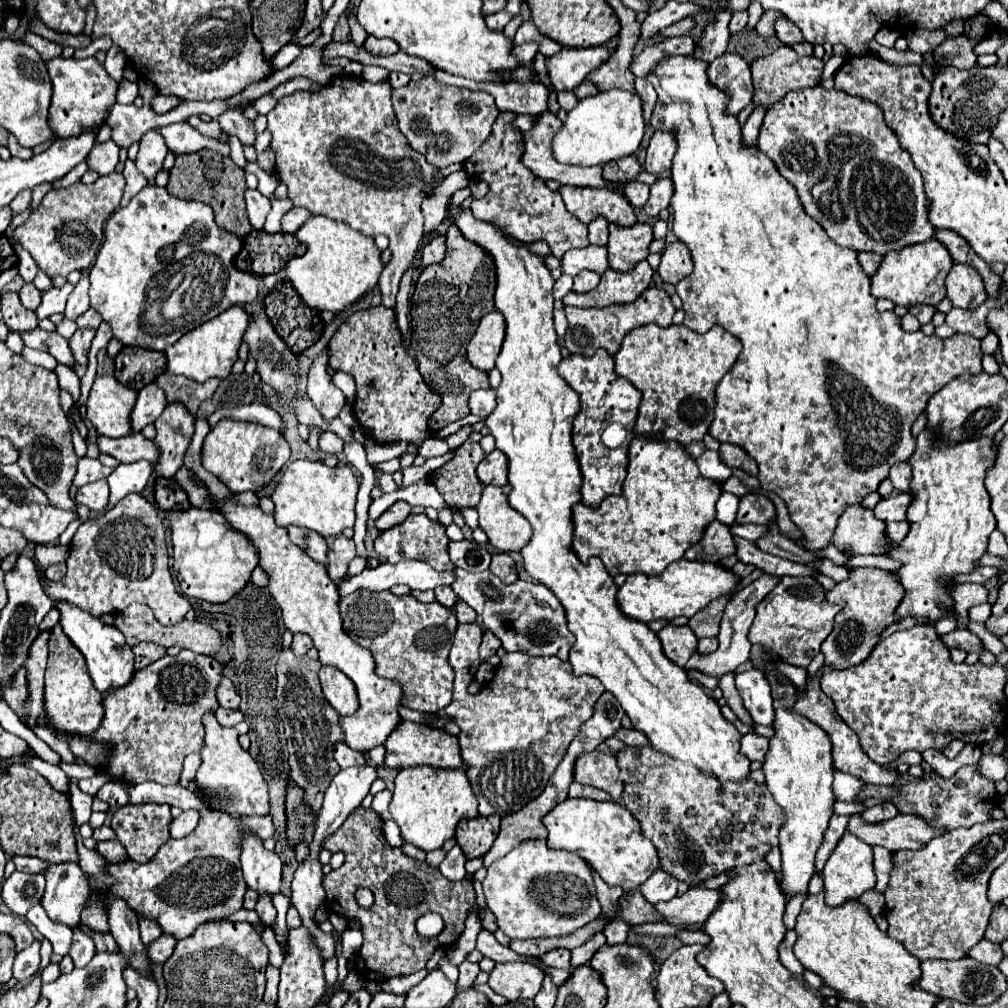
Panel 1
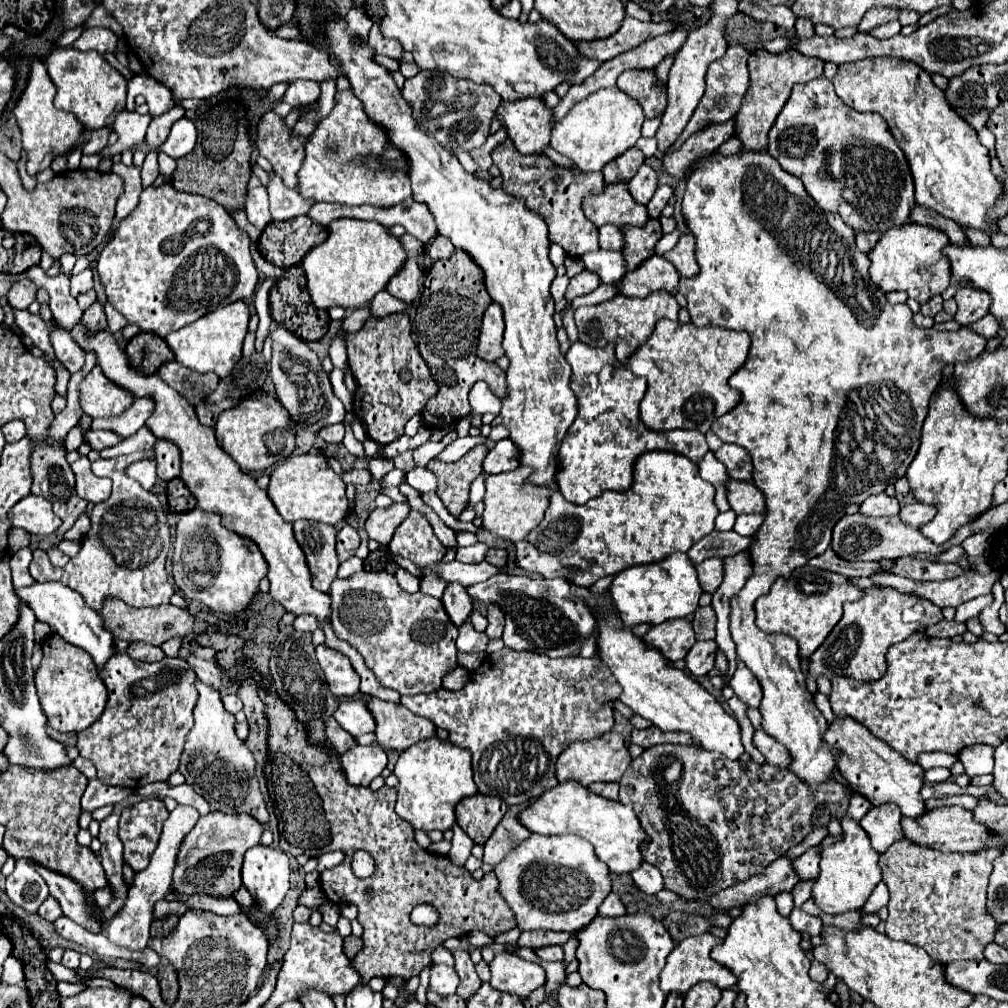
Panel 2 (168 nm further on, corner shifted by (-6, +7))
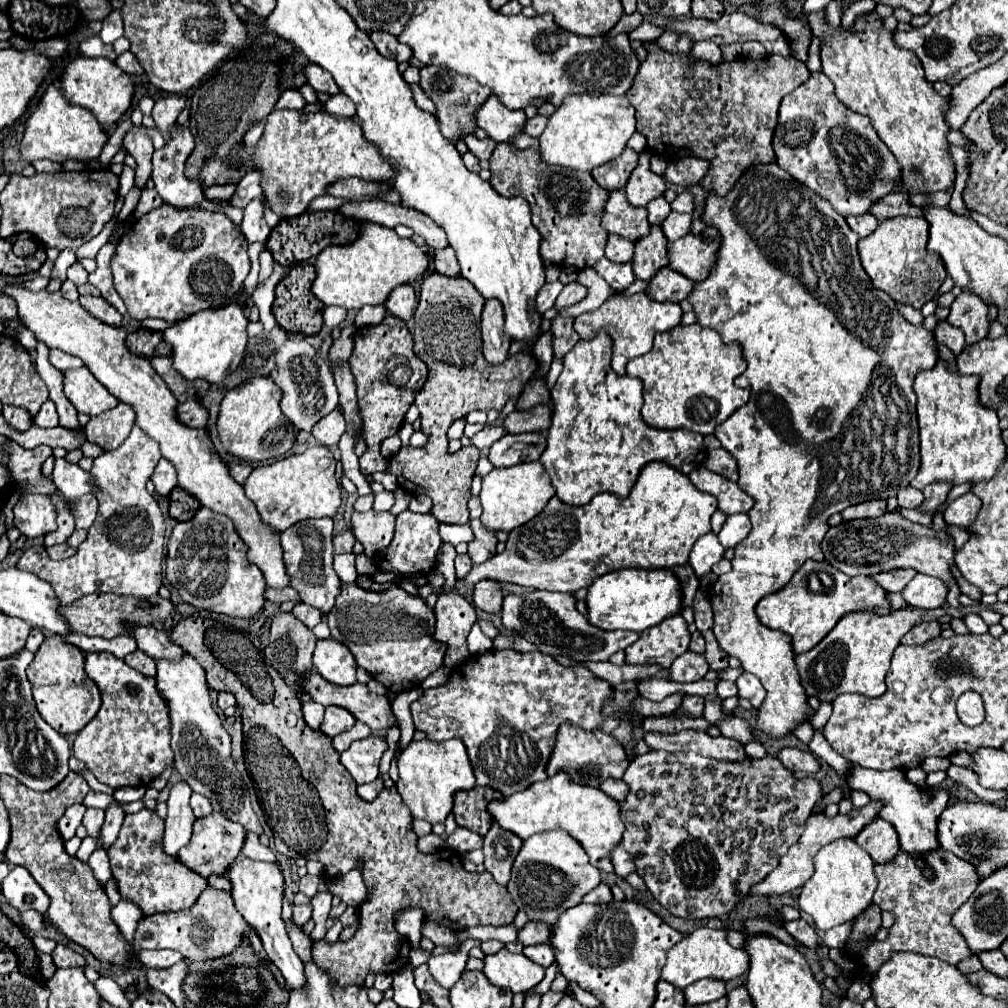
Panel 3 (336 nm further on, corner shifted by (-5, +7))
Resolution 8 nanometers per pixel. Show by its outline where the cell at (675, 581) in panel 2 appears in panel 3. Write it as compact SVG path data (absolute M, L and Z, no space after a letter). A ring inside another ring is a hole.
M616 570L590 584L586 594L586 620L600 630L644 632L666 616L680 612L680 582L672 570Z

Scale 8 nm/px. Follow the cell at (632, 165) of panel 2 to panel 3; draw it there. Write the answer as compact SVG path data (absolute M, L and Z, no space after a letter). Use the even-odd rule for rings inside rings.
M626 148L622 152L622 156L610 160L610 164L602 164L602 166L594 168L592 176L606 190L620 190L626 186L636 164L638 164L638 154L630 148Z

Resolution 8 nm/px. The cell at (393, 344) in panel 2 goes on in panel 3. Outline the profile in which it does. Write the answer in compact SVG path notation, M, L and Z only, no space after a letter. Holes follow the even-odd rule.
M386 316L380 324L376 326L364 326L358 328L354 332L354 350L350 356L350 368L352 374L356 378L356 392L358 392L358 406L360 406L360 416L364 420L362 424L362 438L368 444L368 450L364 452L364 456L360 456L360 470L364 476L370 476L374 472L382 472L386 470L388 460L380 454L380 442L392 434L398 432L398 428L404 422L404 414L406 410L412 406L416 392L422 388L422 382L428 376L428 368L426 364L414 354L412 350L412 334L408 332L406 324L394 316Z

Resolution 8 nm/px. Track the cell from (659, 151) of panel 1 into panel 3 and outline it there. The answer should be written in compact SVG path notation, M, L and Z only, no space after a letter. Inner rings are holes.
M696 42L690 56L694 60L702 58L702 60L708 60L708 62L722 62L722 58L724 58L720 46L714 44L714 42Z

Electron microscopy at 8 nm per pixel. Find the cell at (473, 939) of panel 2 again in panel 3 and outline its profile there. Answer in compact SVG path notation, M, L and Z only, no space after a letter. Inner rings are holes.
M467 939L460 946L460 950L456 950L456 952L432 956L428 960L428 966L430 966L430 974L434 976L434 980L440 986L444 986L446 990L450 990L458 982L464 966L466 966L469 951L476 946L480 946L480 944L481 941L479 940Z

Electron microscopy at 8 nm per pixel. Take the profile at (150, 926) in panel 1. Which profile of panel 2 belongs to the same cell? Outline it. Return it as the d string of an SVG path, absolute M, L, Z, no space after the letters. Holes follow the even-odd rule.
M159 900L157 904L155 904L155 908L153 908L153 916L157 918L157 920L163 920L163 918L167 918L167 916L181 916L183 912L189 912L191 908L187 908L185 904L181 904L181 902L169 902L169 900Z

